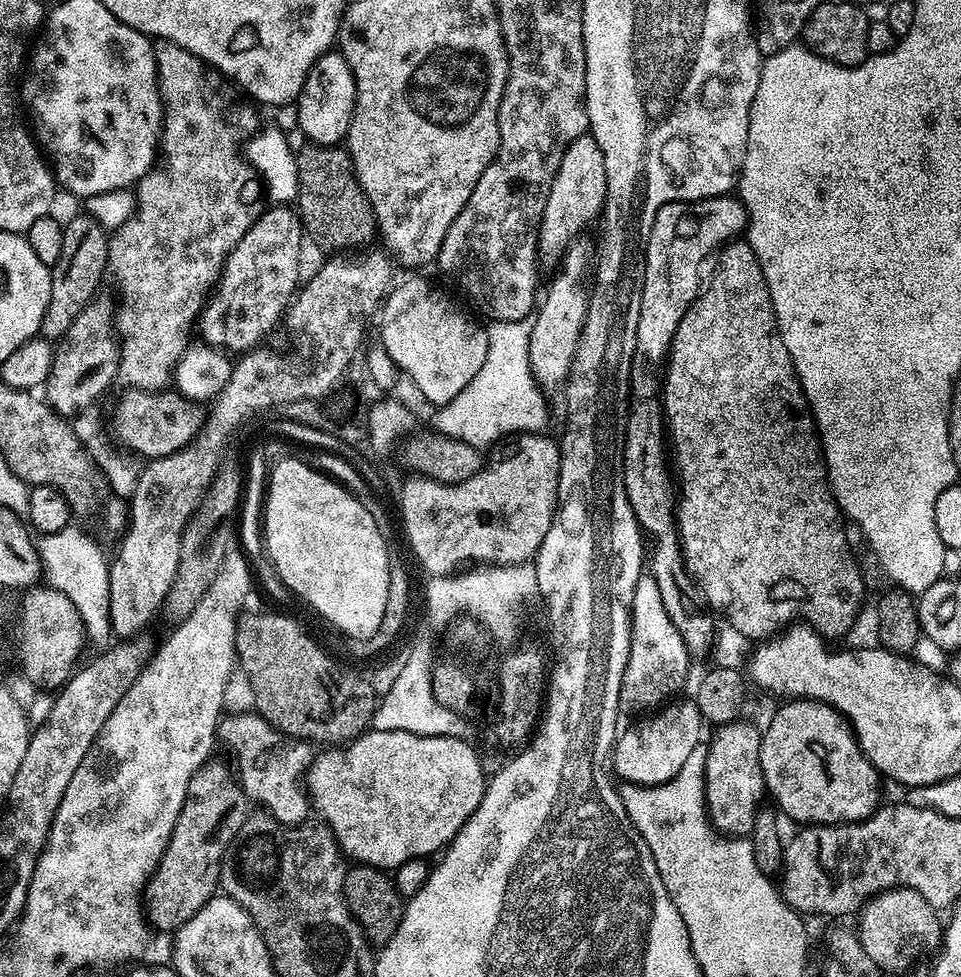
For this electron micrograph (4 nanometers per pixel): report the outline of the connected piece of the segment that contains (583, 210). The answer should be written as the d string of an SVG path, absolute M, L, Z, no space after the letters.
M585 134L570 142L566 154L562 154L562 162L558 166L558 174L550 186L550 194L546 198L546 210L540 223L540 242L538 260L541 265L555 269L564 259L566 250L581 235L580 232L592 219L599 217L604 210L606 198L606 162L602 158L602 150L591 134Z

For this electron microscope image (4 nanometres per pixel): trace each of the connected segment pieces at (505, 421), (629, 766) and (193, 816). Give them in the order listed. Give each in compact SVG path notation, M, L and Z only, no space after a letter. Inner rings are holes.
M531 319L527 320L497 320L487 325L488 349L486 362L482 362L482 370L470 378L467 386L457 394L449 404L439 405L435 409L435 431L441 436L449 436L467 444L485 446L492 444L499 436L511 437L513 434L523 434L543 429L543 424L548 420L548 404L545 393L536 383L536 376L530 366L530 330Z
M691 698L679 700L672 702L677 704L669 703L661 707L655 714L645 715L640 718L645 720L630 725L624 733L621 731L615 737L617 740L616 749L612 752L612 764L616 767L617 774L628 780L624 782L632 786L655 786L664 784L667 780L675 780L678 770L682 770L686 763L686 758L690 758L692 751L701 743L702 717L698 706Z
M204 763L190 778L190 786L186 790L178 820L174 822L174 830L144 886L142 908L155 931L157 928L160 932L175 933L210 897L217 895L220 861L224 859L236 832L244 824L245 817L240 816L240 807L246 804L246 797L239 780L227 763L212 763Z

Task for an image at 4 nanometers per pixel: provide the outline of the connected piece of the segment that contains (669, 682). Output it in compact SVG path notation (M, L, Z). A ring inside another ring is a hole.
M641 574L638 578L630 611L630 654L626 658L625 670L620 679L620 708L623 711L643 713L663 705L677 695L675 692L683 686L684 679L688 676L690 653L680 632L672 624L670 614L666 614L666 606L662 606L658 582L654 582L651 574Z

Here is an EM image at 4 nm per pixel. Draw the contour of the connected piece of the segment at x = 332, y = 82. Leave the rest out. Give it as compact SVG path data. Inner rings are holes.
M329 50L317 58L308 71L306 82L295 101L295 108L296 120L311 143L339 145L347 137L356 109L356 79L343 52Z

